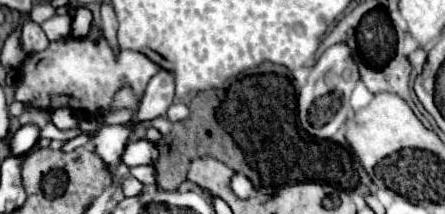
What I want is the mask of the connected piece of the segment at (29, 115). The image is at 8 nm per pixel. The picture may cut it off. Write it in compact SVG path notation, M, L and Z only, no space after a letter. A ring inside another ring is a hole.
M27 108L19 116L19 122L21 124L37 124L39 128L43 128L49 120L51 120L51 114L47 110L39 110L39 108Z

